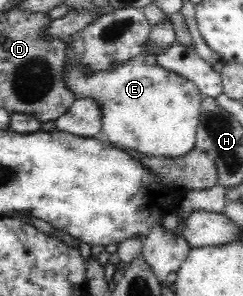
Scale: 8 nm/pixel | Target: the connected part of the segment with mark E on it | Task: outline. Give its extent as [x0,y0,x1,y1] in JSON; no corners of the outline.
[64,53,203,158]

